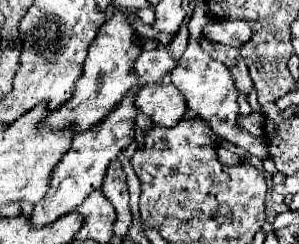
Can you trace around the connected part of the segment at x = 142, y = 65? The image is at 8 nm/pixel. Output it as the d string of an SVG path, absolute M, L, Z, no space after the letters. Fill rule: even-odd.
M158 47L154 51L142 51L136 59L132 71L138 75L138 85L160 85L164 75L168 75L176 67L176 59L166 47Z

